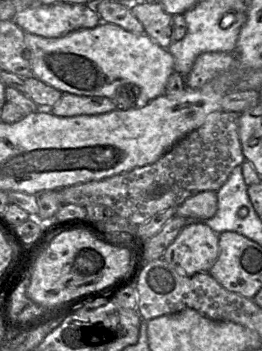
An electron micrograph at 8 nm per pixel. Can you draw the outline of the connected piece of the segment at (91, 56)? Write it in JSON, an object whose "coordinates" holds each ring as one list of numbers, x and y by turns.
{"coordinates":[[101,21,94,28,81,28,62,37,47,38,25,32,32,74,62,93,101,96,115,102,116,95,128,97,133,108,143,107,165,93,169,76,174,70,174,58,167,48,160,46,146,33,136,34,114,23]]}

